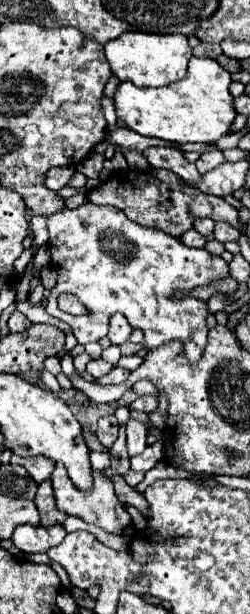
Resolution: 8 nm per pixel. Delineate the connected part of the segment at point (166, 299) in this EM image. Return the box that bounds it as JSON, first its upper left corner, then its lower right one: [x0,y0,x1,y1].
[45,202,229,362]

